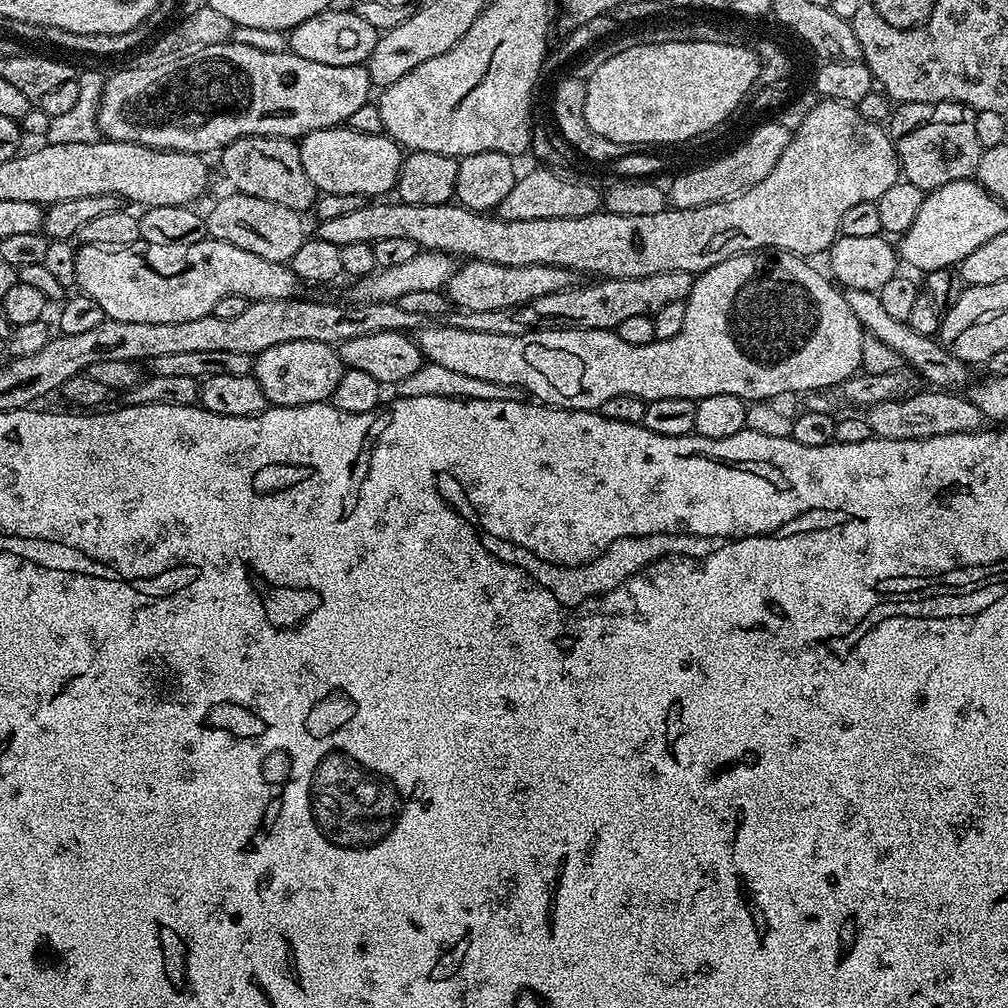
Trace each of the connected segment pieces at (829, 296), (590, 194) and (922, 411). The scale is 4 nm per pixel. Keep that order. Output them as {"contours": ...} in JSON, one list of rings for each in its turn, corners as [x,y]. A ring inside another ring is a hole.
{"contours":[[[[759,248],[756,252],[740,252],[737,256],[727,256],[722,262],[710,266],[693,279],[692,289],[686,301],[686,322],[674,338],[652,340],[642,346],[630,346],[630,342],[622,342],[615,330],[570,330],[569,328],[541,328],[526,334],[511,336],[510,334],[482,334],[480,330],[462,330],[455,328],[451,322],[432,322],[429,328],[419,329],[418,343],[420,355],[427,363],[443,366],[455,373],[466,374],[467,377],[478,378],[486,383],[516,387],[528,392],[533,401],[554,408],[573,408],[579,412],[595,412],[602,402],[619,396],[636,396],[645,402],[658,398],[686,398],[698,401],[710,398],[710,394],[738,394],[738,398],[749,402],[768,402],[772,396],[784,396],[787,392],[807,394],[817,390],[827,390],[857,375],[862,368],[862,346],[866,339],[864,327],[854,318],[854,310],[848,308],[844,292],[827,275],[815,272],[809,261],[793,252],[781,252],[775,248]]],[[[533,167],[533,172],[521,175],[514,182],[514,190],[498,202],[495,215],[510,222],[534,222],[534,218],[582,218],[601,211],[602,192],[584,180],[567,180],[567,175],[548,168]]],[[[925,390],[898,402],[878,402],[867,409],[866,419],[872,428],[873,437],[881,436],[891,440],[925,440],[931,436],[954,434],[955,432],[975,432],[981,427],[982,417],[978,406],[968,400],[967,395],[957,394],[952,390]]]]}

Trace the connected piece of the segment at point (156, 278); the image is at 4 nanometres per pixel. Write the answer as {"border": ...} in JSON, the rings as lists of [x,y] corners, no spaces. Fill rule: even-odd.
{"border":[[[205,238],[190,246],[154,246],[153,244],[131,244],[107,248],[93,244],[80,244],[76,248],[76,283],[85,296],[94,298],[102,306],[105,317],[118,322],[186,322],[190,318],[212,315],[218,298],[241,296],[253,300],[291,300],[301,291],[300,279],[292,273],[288,264],[270,262],[242,250],[242,246],[230,246]]]}

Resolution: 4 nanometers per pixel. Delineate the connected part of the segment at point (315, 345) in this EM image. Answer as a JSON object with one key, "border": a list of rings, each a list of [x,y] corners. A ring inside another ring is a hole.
{"border":[[[281,342],[278,346],[270,346],[270,350],[262,350],[254,357],[252,375],[256,377],[258,386],[262,386],[262,394],[266,394],[269,405],[277,408],[289,408],[290,406],[323,404],[331,401],[345,367],[346,365],[340,360],[339,351],[331,344],[323,344],[322,342]]]}

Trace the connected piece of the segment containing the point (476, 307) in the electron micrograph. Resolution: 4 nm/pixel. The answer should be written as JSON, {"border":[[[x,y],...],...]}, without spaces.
{"border":[[[468,260],[461,263],[446,285],[446,299],[453,309],[462,312],[502,310],[506,306],[529,304],[542,294],[554,294],[563,288],[573,287],[574,274],[569,268],[553,264],[530,266],[502,266],[489,260]]]}

